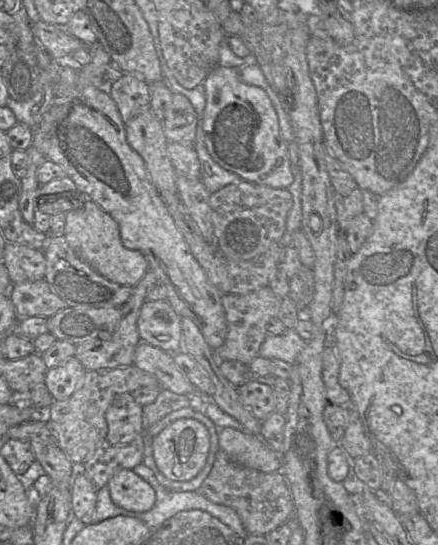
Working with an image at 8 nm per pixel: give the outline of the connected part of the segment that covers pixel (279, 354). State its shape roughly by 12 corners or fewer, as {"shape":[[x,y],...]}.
{"shape":[[296,331],[267,335],[259,355],[292,365],[305,343]]}

